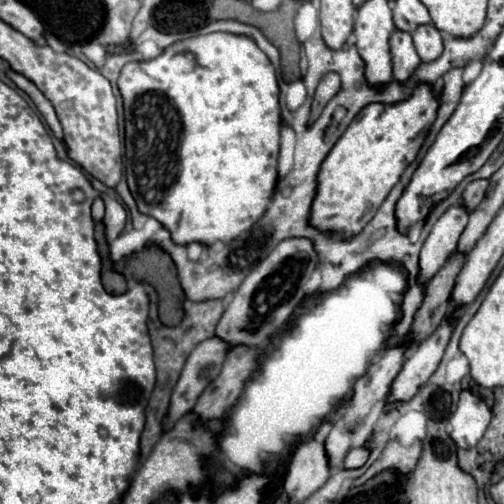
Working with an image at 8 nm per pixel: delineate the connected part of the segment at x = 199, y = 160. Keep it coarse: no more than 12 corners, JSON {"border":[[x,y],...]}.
{"border":[[212,32],[118,78],[126,178],[176,244],[278,180],[280,88]]}

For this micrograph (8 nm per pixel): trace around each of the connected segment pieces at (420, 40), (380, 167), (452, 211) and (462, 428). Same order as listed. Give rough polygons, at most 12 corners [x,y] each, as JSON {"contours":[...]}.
{"contours":[[[434,24],[416,28],[412,40],[422,62],[442,54],[442,34]],[[440,94],[362,108],[322,162],[310,224],[358,234],[418,156]],[[450,206],[420,252],[420,282],[428,282],[456,250],[468,210]],[[464,390],[449,423],[457,448],[474,448],[490,424],[482,398]]]}

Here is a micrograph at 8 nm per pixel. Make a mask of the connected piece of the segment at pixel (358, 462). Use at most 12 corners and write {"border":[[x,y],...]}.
{"border":[[356,448],[348,454],[344,468],[358,468],[366,462],[368,450]]}

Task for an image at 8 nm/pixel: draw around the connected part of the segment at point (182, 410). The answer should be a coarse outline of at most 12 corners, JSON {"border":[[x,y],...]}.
{"border":[[202,340],[172,392],[164,426],[190,412],[220,374],[228,344]]}

